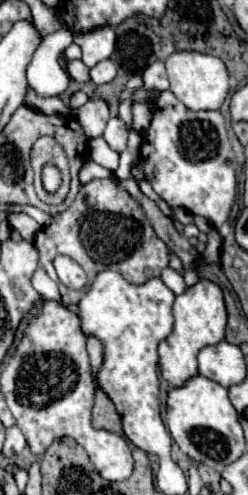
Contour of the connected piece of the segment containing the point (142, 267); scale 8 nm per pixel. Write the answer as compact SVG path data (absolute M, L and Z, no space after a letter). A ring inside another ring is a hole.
M111 178L93 180L81 186L75 202L65 212L53 216L53 222L37 234L35 246L39 250L39 264L45 268L49 278L57 282L61 302L65 306L77 304L101 270L115 270L125 276L125 280L143 284L149 278L159 276L161 270L169 264L167 244L157 238L147 218L143 216L141 206L123 188L113 184ZM57 254L73 258L87 272L89 282L83 290L71 290L61 284L53 268L53 260Z

